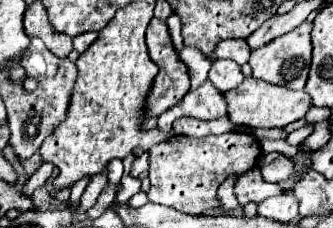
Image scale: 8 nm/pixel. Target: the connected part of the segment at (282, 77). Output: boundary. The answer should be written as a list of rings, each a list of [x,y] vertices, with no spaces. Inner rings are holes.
[[[304,21],[290,33],[284,33],[282,37],[252,51],[250,61],[248,61],[252,67],[252,77],[268,81],[272,85],[288,87],[288,89],[304,89],[306,79],[308,79],[308,69],[310,69],[310,53],[312,53],[310,31],[312,31],[312,23]]]

